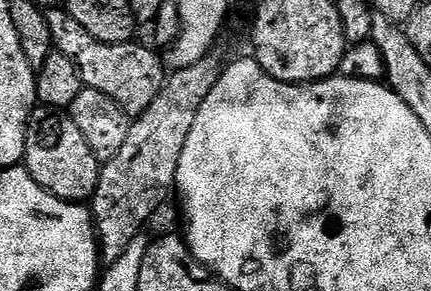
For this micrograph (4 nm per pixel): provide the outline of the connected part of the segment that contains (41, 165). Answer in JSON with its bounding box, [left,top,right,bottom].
[23,106,101,203]

